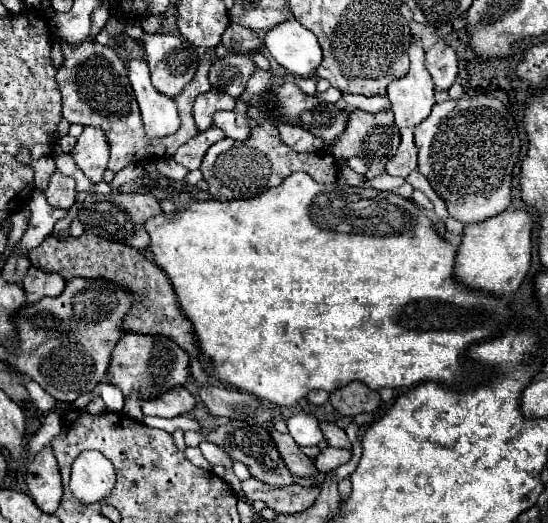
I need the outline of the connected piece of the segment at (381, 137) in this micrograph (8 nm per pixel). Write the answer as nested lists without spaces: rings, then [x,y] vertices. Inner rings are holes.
[[[354,109],[348,115],[344,133],[336,139],[332,147],[332,155],[338,161],[348,161],[354,155],[362,157],[370,161],[370,165],[376,165],[376,175],[380,175],[384,171],[386,161],[392,157],[392,151],[396,151],[398,145],[400,145],[400,133],[398,133],[398,127],[394,125],[394,115],[390,109],[380,111],[380,113],[366,113],[366,111]]]

